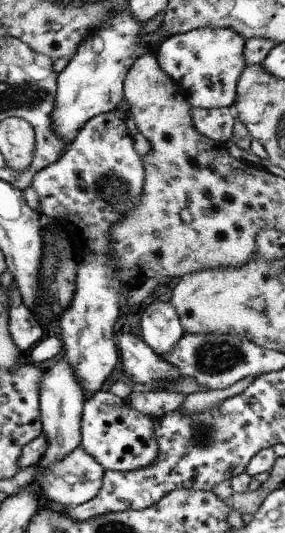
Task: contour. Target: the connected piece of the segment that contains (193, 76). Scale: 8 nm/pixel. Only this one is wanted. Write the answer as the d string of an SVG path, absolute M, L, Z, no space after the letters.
M202 28L164 39L155 53L160 69L178 86L191 108L229 108L235 102L238 80L247 67L243 56L245 42L229 29Z

